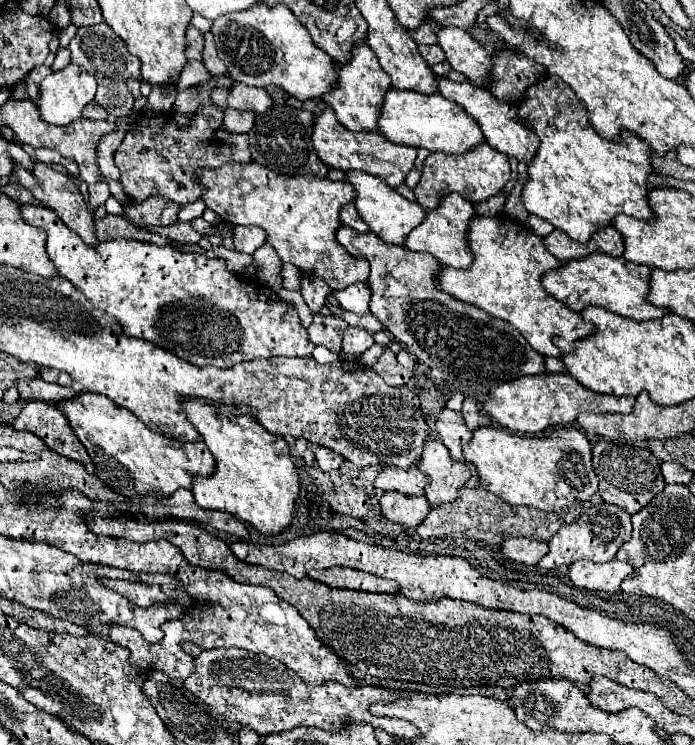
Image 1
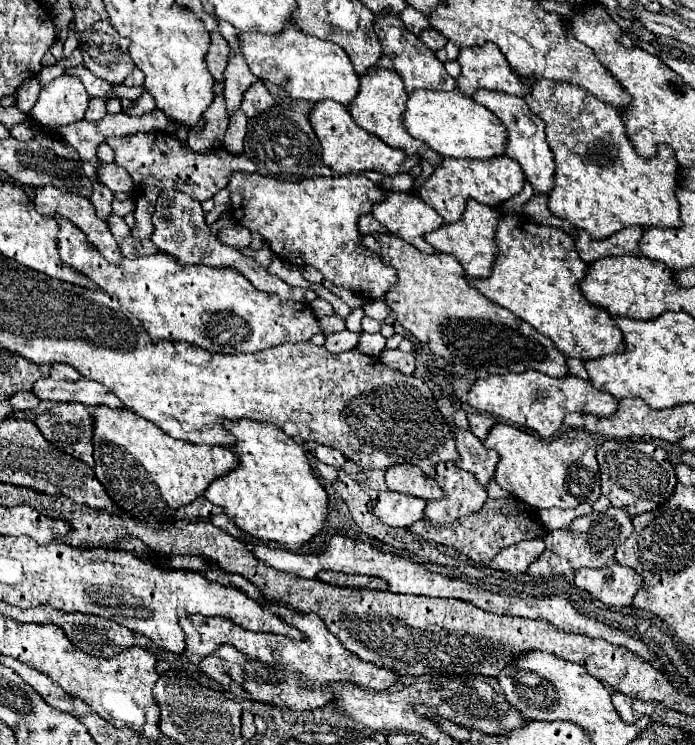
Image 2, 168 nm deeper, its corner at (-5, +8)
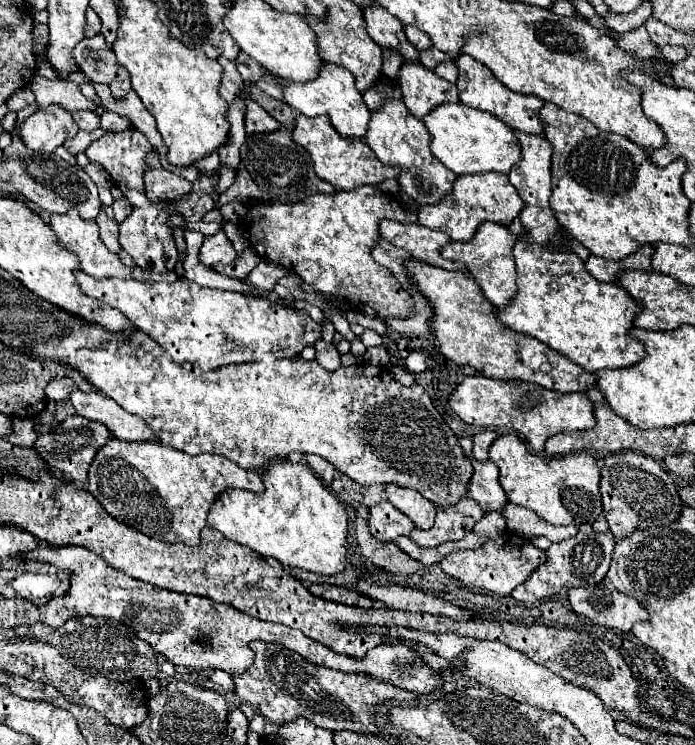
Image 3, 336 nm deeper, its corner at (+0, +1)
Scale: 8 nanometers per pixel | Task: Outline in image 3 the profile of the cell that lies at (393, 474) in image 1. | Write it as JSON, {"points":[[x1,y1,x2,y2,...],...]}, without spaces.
{"points":[[387,485,385,491,387,491,389,501,399,511,403,511,415,523,417,529,427,531,427,529,433,527,437,507,431,505,431,501,423,499,423,495,419,495,413,489,403,489,403,487,397,487,397,485]]}

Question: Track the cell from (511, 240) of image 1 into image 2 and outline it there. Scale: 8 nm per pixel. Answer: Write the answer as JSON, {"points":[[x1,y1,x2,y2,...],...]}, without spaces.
{"points":[[506,214,498,220,496,246,498,254,492,274,484,280,468,278,468,284,548,336,564,356,588,360,622,350,622,332,610,314,590,304,578,290,586,264,574,250,574,240,564,230,534,224,518,214]]}

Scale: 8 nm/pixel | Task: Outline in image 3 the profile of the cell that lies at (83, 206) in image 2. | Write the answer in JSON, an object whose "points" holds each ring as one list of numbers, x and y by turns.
{"points":[[71,209,71,211,65,213,65,215,51,215,51,223,49,223,49,225,51,225,51,229,55,231,59,243,61,243,63,247,67,247,67,249,71,249,71,251,77,253,81,269,83,269,87,275,91,275,93,279,107,279,107,277,109,277,109,279,111,279,111,277,129,279,129,277,131,277,131,269,125,267,125,265,119,261,119,257,117,257,115,253,111,253,111,251,105,247,105,243,101,241,101,237,99,237,99,227,97,227,95,221,83,221,83,219,79,217,79,213,77,213,75,209]]}

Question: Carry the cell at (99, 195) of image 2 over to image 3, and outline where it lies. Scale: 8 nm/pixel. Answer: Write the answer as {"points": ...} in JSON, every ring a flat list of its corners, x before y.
{"points":[[101,209,99,211,99,217,95,219,97,221,97,225,99,225,99,229,101,229,101,239,103,239,103,243,109,247,109,251,111,253,119,253,119,225,113,221,113,219,109,219,107,215,105,215,105,211]]}

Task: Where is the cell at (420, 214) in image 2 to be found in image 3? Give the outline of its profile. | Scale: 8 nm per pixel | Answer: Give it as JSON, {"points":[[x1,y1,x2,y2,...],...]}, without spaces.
{"points":[[381,221,379,225,381,237,389,243,393,243,395,247,401,247,405,251,409,251,409,255,413,259,419,259,427,265,433,267,441,267,441,269,451,269,451,271,467,271,467,267,463,263,455,263,455,261,447,261,441,257,441,249,443,245,451,243,451,239,443,233,443,231,433,231,427,229,419,223,397,223,397,221]]}

